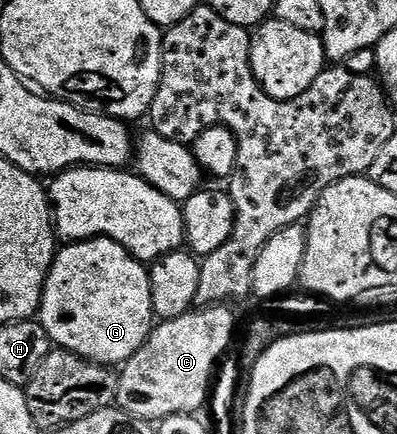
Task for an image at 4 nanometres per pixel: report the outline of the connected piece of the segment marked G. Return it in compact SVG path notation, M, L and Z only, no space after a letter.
M96 237L88 241L75 241L73 243L63 244L54 254L54 262L52 263L50 274L46 280L46 286L42 292L40 320L42 326L46 328L46 333L50 337L51 342L57 348L66 349L68 352L80 355L84 359L95 361L98 365L109 365L111 367L121 366L132 355L136 355L136 351L140 351L140 347L150 338L150 332L152 332L156 324L154 308L152 307L150 275L147 266L143 262L136 260L135 257L132 257L123 245L111 241L109 237Z

